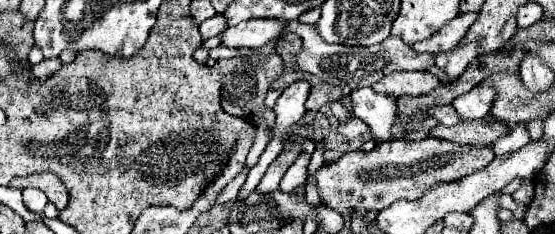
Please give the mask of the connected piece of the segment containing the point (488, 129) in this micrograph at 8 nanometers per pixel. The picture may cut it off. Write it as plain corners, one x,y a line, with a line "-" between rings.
475,120
465,122
465,124
457,124
457,126
443,126
437,124
435,128
429,130
431,138
439,138
439,140
449,140
449,142
457,142
457,144
493,144
499,136
505,136
507,128
503,124
479,124

